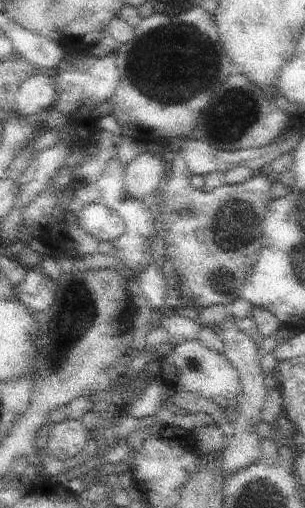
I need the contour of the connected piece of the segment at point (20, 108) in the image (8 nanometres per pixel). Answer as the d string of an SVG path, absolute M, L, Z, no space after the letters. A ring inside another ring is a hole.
M38 72L20 86L16 98L16 112L26 118L33 118L55 105L57 93L54 74Z

